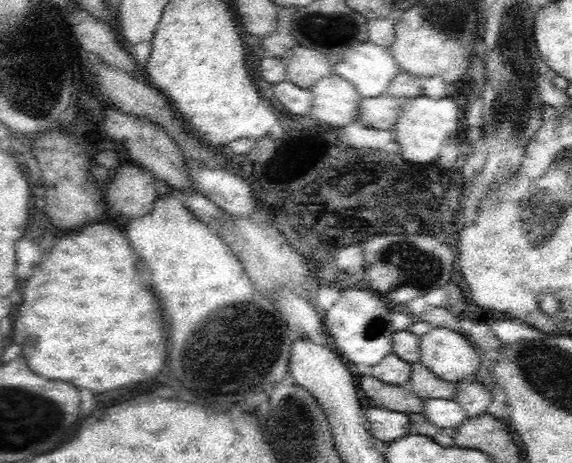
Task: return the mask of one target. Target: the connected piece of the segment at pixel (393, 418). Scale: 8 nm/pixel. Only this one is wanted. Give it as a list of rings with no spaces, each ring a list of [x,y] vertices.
[[[369,407],[367,409],[367,429],[371,437],[377,437],[379,441],[391,445],[393,441],[399,441],[407,435],[411,435],[411,419],[405,413],[395,413],[389,409]]]

